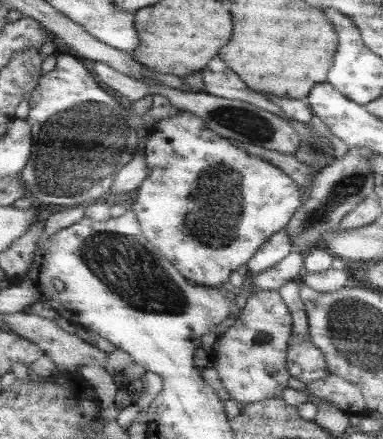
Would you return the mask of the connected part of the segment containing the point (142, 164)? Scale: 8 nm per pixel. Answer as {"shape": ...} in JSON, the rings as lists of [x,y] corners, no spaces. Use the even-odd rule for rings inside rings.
{"shape":[[[141,144],[137,148],[133,161],[130,161],[130,164],[118,173],[117,180],[114,181],[113,188],[109,191],[110,195],[106,195],[106,200],[111,200],[115,195],[136,191],[142,182],[146,181],[148,169],[150,168],[146,164],[146,153],[144,153],[144,146]]]}

